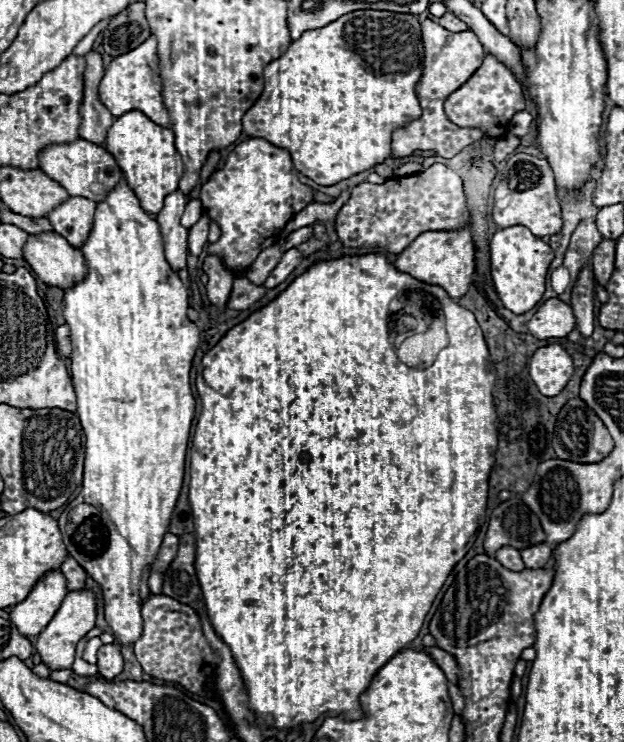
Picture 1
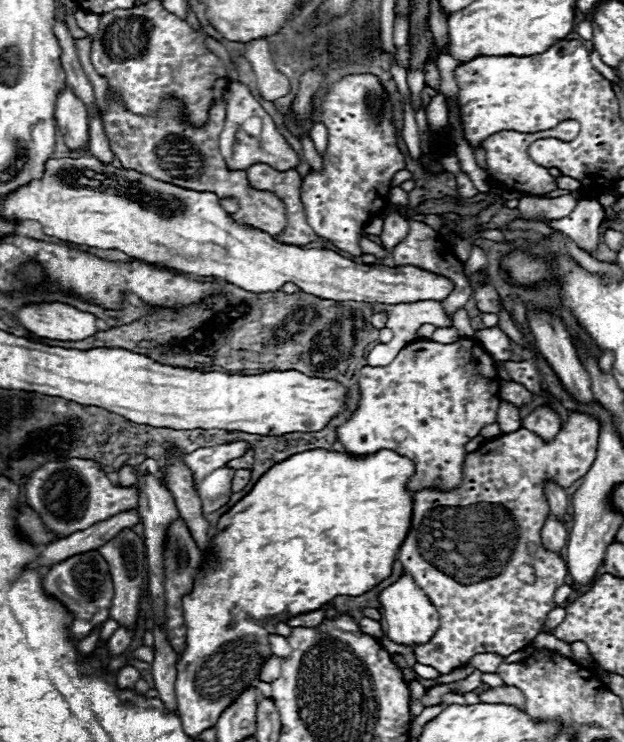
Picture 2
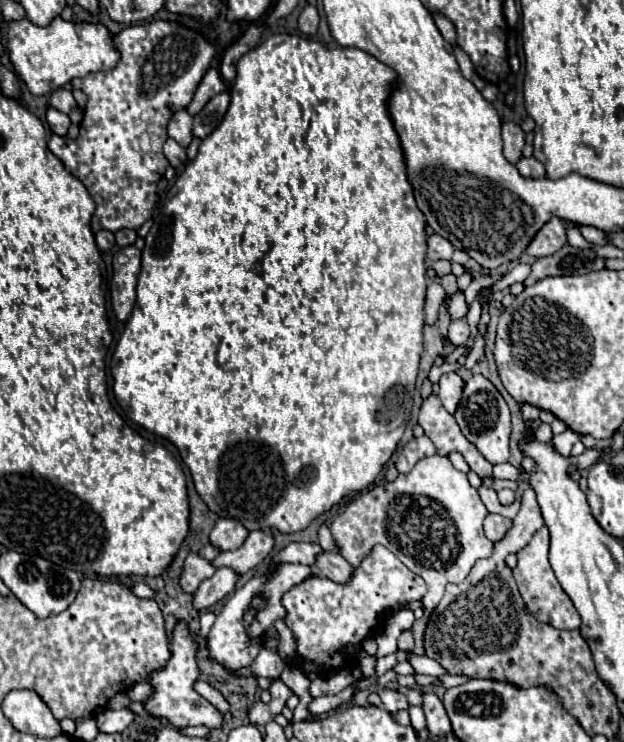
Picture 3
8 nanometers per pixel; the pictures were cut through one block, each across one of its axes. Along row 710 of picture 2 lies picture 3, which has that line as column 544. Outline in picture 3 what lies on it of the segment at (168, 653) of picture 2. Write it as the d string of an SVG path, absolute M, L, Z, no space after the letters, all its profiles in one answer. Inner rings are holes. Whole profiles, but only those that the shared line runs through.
M520 158L516 168L524 178L544 178L546 176L542 162L538 162L536 158Z

